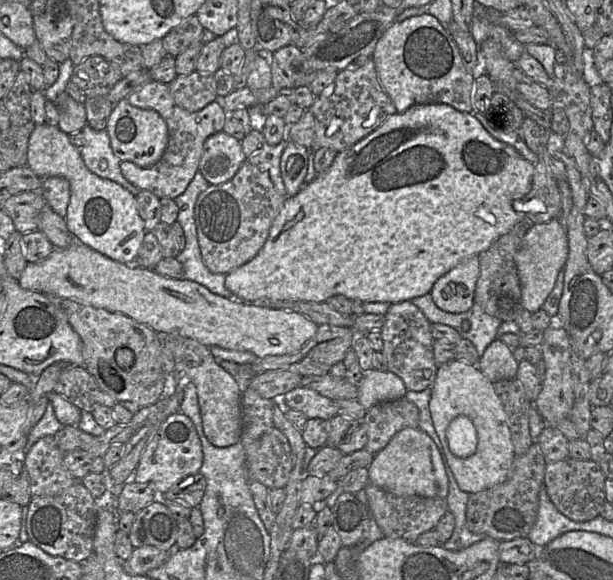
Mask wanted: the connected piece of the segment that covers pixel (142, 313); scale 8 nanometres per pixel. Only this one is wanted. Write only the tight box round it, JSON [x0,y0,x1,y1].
[18,237,318,359]

